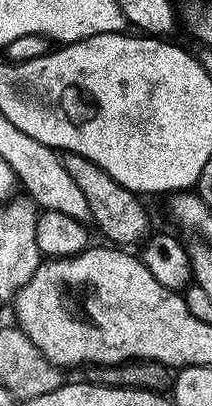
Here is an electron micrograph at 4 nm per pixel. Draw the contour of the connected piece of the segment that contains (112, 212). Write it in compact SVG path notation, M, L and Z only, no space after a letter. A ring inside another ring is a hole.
M66 153L61 158L62 165L67 169L76 186L84 191L84 196L92 217L92 223L97 226L100 232L107 237L107 242L118 247L134 247L145 242L151 232L150 217L146 214L146 209L142 206L143 198L139 194L126 190L112 179L111 175L105 173L96 163L84 159L84 155ZM138 241L138 242L137 242Z

